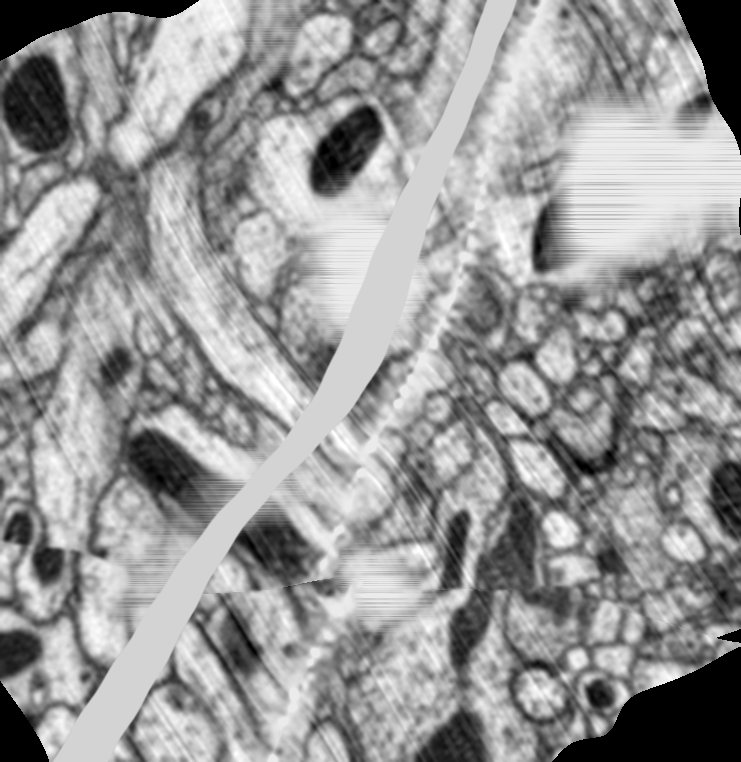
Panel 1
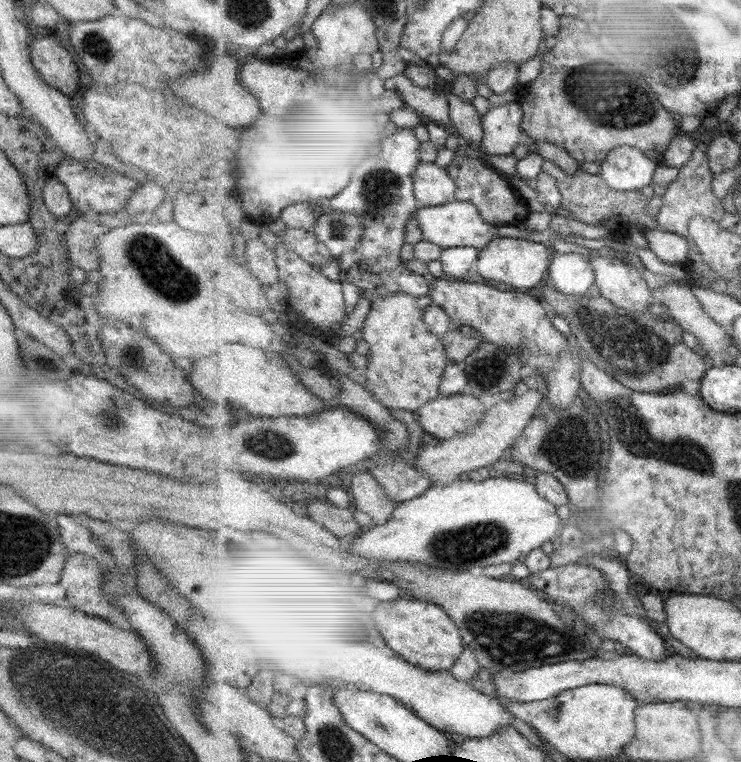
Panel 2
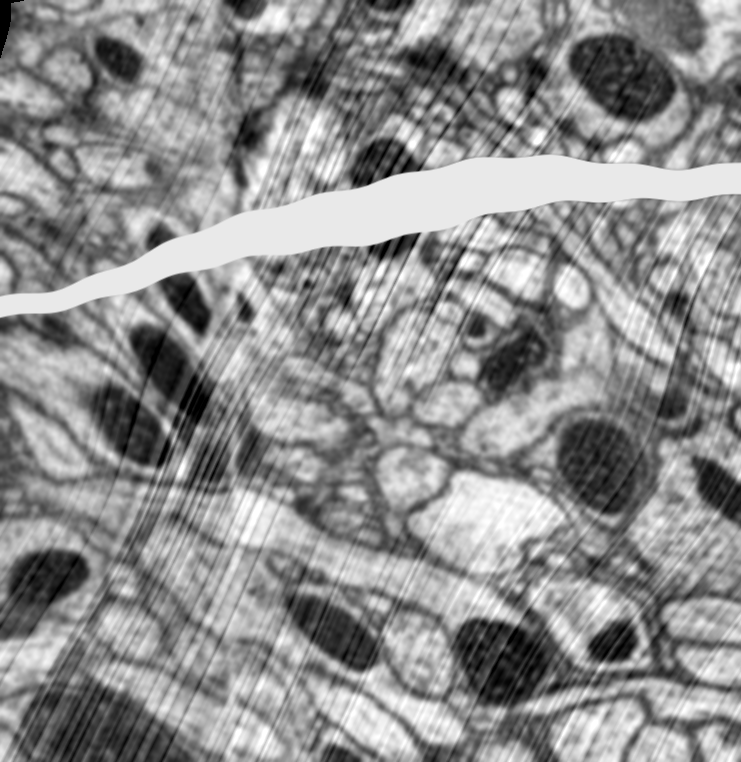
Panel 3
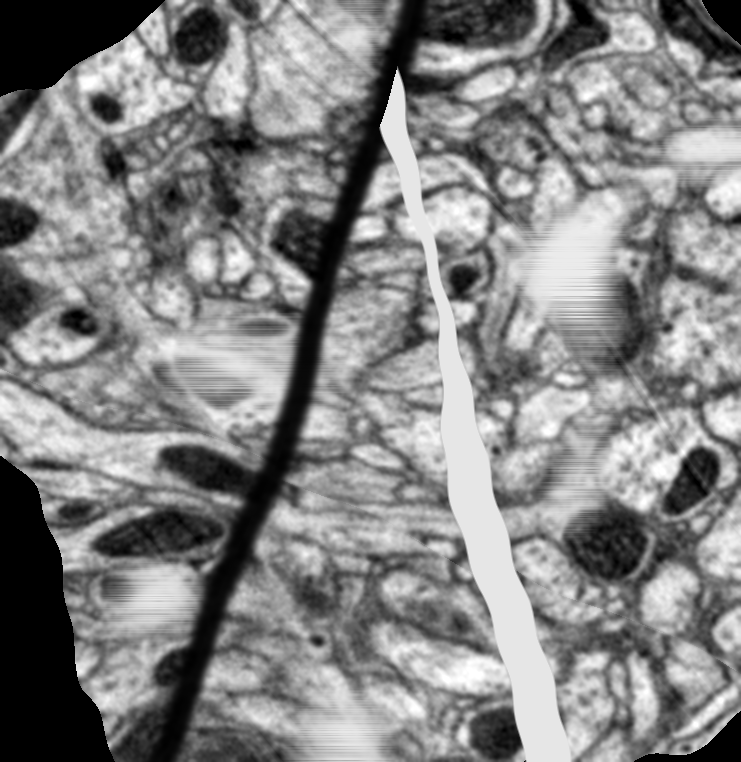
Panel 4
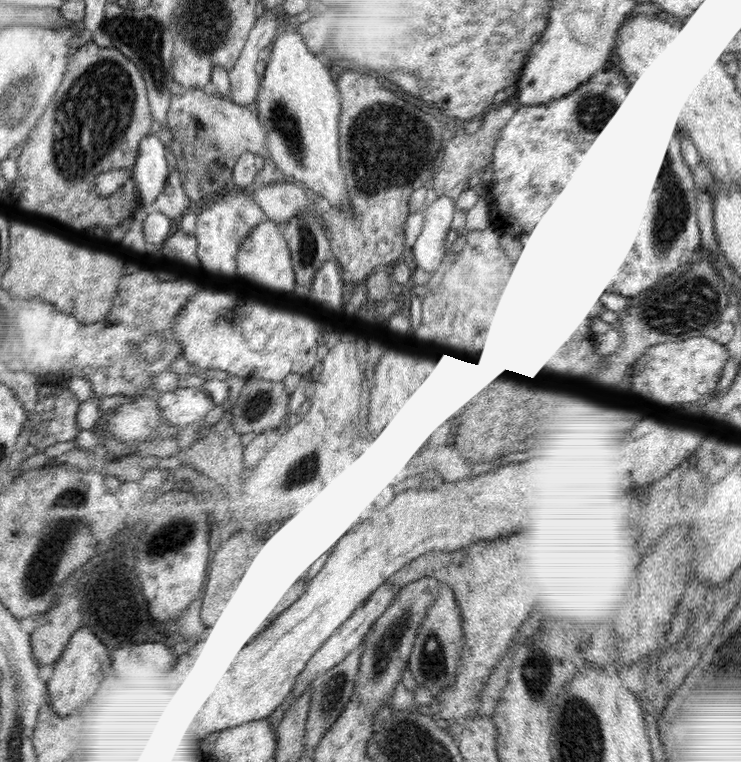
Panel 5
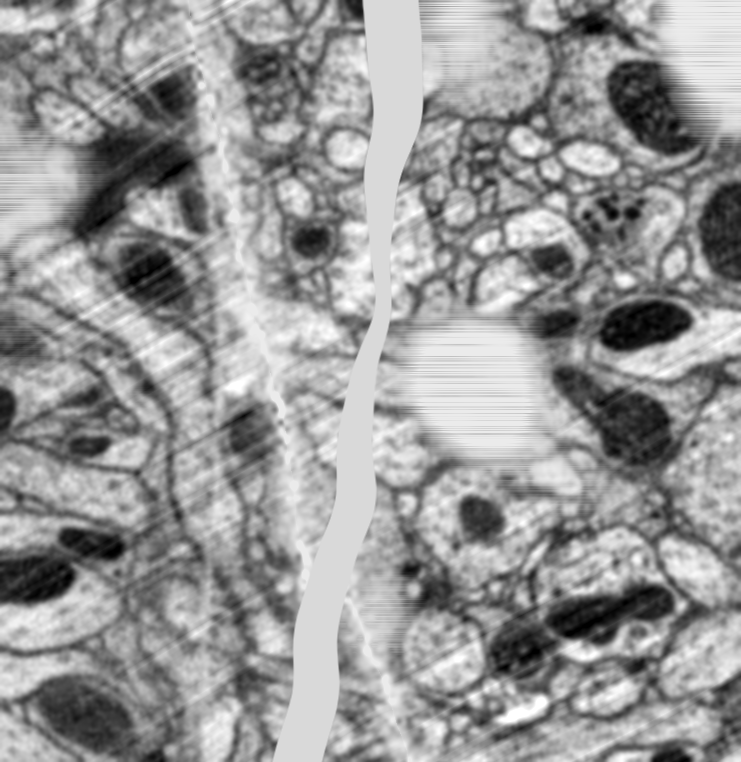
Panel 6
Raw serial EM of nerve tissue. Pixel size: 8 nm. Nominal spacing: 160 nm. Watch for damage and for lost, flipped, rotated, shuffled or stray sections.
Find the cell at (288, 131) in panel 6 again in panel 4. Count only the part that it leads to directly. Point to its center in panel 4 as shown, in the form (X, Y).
(203, 260)

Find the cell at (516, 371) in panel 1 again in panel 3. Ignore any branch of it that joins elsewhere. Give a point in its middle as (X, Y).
(477, 231)

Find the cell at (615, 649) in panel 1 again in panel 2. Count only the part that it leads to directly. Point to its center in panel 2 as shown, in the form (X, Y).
(723, 308)

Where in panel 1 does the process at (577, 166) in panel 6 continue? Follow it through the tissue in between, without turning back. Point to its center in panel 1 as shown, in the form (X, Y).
(682, 544)

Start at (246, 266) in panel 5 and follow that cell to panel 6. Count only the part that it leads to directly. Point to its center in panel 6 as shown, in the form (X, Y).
(507, 281)

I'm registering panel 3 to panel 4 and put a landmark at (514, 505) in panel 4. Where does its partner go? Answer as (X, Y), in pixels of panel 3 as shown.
(426, 574)

